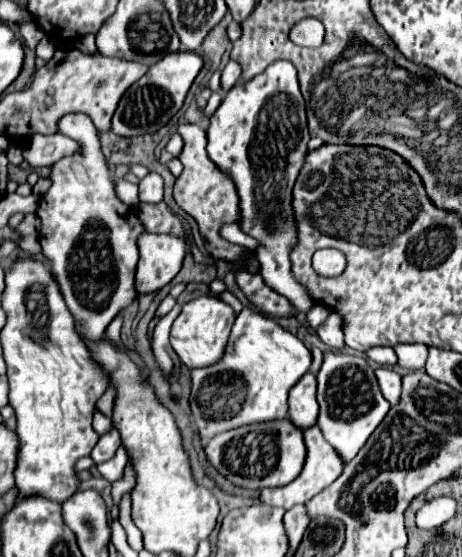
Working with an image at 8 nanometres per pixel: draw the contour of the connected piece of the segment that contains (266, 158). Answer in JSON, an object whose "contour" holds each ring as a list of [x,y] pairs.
{"contour":[[[276,61],[272,63],[264,73],[250,81],[238,81],[222,99],[216,113],[210,117],[208,127],[208,155],[218,165],[218,169],[228,175],[240,195],[240,227],[244,233],[252,235],[260,241],[260,247],[256,249],[256,255],[260,259],[260,274],[264,283],[286,297],[296,311],[308,313],[314,307],[314,301],[306,287],[300,285],[291,272],[288,251],[292,249],[292,243],[296,243],[296,225],[292,223],[292,187],[296,183],[296,175],[300,173],[304,155],[308,153],[308,125],[306,125],[306,107],[300,93],[296,69],[288,61]]]}

